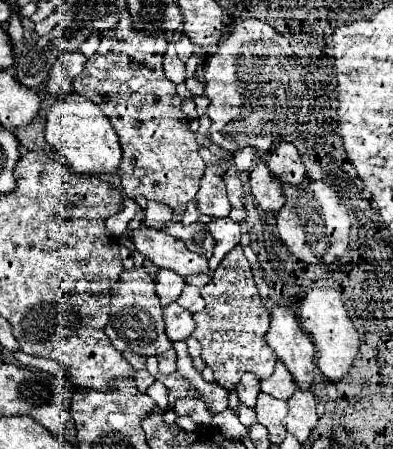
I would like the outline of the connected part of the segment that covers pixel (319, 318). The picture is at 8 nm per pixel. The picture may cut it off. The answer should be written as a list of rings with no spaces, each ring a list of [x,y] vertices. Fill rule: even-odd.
[[[311,288],[307,296],[301,300],[299,324],[315,344],[317,366],[323,372],[323,376],[331,382],[341,380],[349,372],[353,358],[359,354],[359,342],[361,342],[351,318],[347,316],[341,294],[335,288]]]

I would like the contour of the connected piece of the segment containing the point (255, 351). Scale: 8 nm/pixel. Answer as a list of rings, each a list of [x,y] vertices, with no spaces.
[[[235,246],[221,260],[213,278],[201,288],[201,296],[205,298],[207,306],[203,312],[193,314],[193,320],[197,322],[193,338],[201,342],[201,358],[211,366],[215,380],[223,388],[233,390],[235,382],[245,372],[253,372],[257,378],[271,376],[277,362],[275,352],[265,342],[271,316],[259,298],[249,262],[243,256],[241,246]]]

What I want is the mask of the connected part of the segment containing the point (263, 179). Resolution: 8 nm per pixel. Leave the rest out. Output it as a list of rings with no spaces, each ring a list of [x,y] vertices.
[[[257,164],[251,172],[251,192],[257,200],[257,204],[265,212],[277,212],[281,204],[285,204],[285,194],[283,194],[281,182],[269,172],[267,164]]]

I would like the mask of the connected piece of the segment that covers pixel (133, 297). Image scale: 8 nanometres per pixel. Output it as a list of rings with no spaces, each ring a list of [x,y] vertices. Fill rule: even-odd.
[[[133,268],[121,272],[117,284],[111,288],[111,310],[109,310],[109,324],[105,328],[111,344],[117,350],[131,350],[141,356],[157,356],[169,350],[173,344],[169,342],[163,326],[161,304],[155,294],[155,282],[143,268]]]

